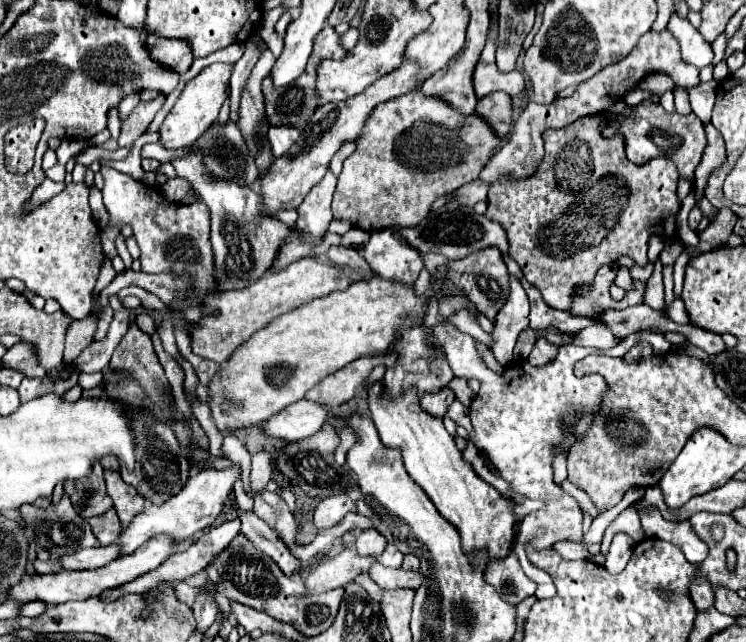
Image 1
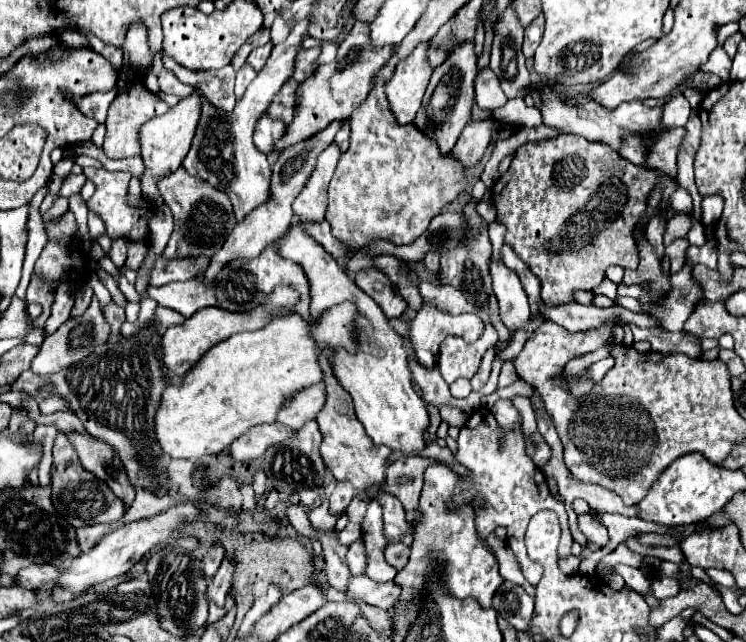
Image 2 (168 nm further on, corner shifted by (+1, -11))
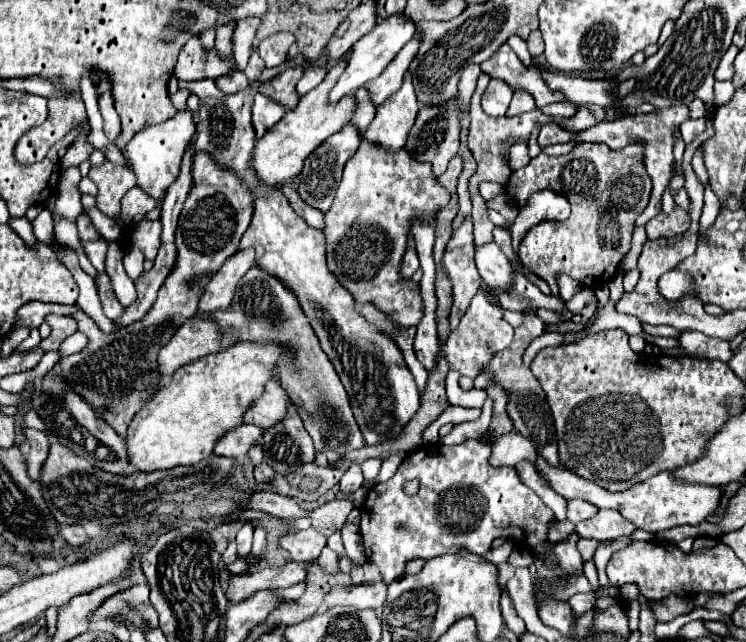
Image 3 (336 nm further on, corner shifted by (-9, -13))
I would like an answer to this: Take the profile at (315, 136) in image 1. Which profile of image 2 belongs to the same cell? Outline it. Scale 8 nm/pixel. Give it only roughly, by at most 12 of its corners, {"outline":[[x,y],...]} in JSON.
{"outline":[[345,121],[277,155],[271,197],[211,257],[205,281],[221,265],[253,259],[291,225],[291,205],[319,153]]}

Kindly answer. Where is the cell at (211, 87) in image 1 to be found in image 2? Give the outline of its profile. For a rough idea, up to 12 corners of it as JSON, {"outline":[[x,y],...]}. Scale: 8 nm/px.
{"outline":[[195,91],[141,129],[145,199],[187,155],[201,99]]}

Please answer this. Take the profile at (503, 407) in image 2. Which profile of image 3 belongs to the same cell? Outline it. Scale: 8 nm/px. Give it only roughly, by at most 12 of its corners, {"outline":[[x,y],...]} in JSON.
{"outline":[[517,431],[493,439],[489,465],[535,463],[537,451]]}

